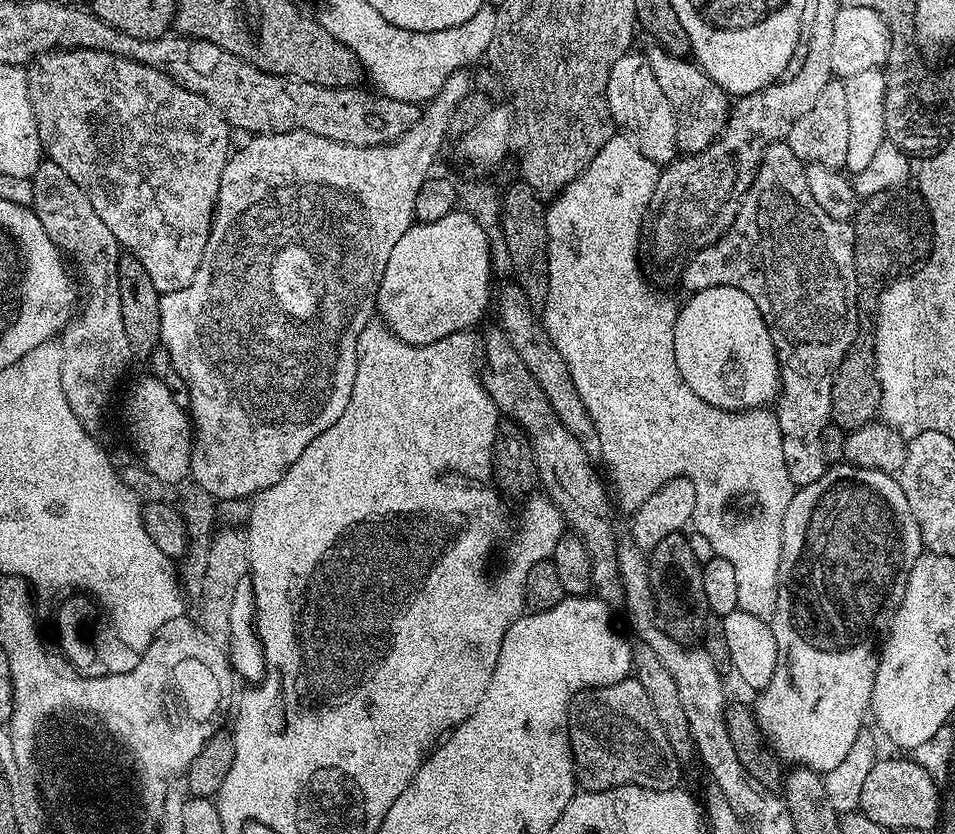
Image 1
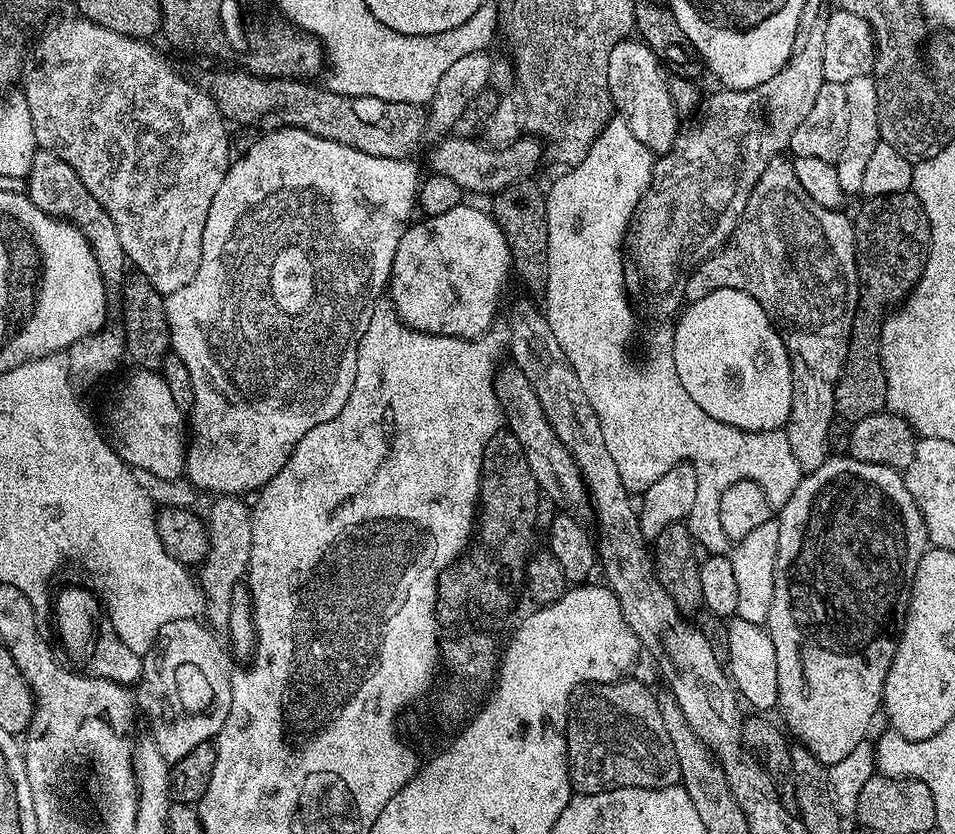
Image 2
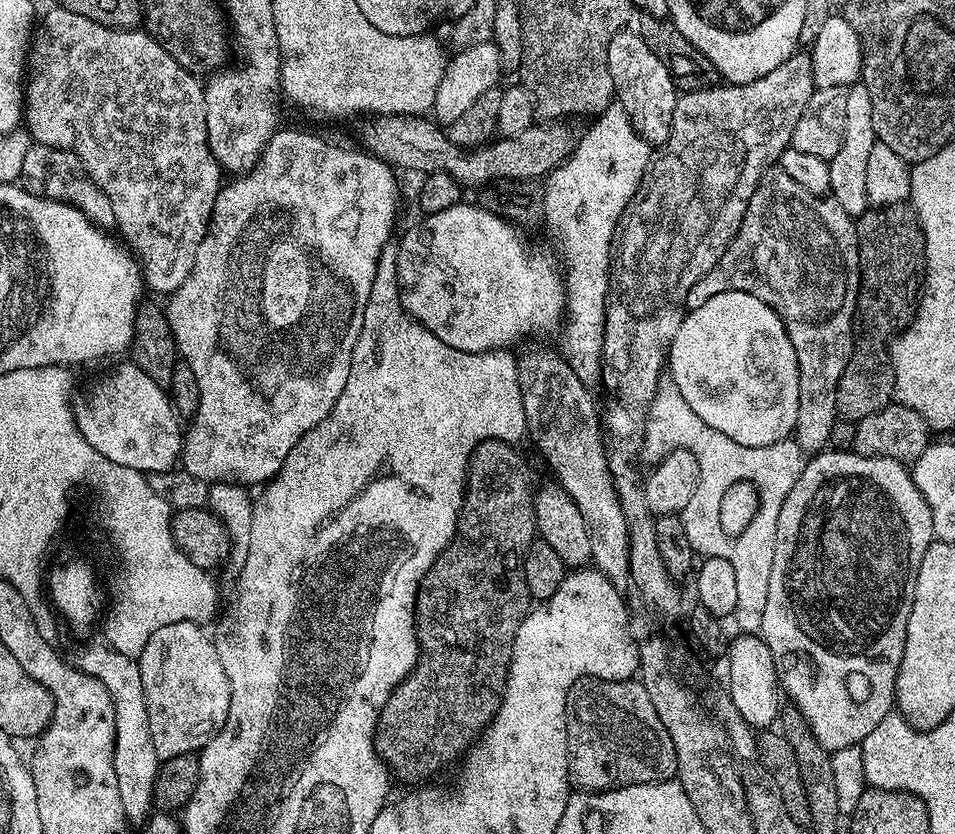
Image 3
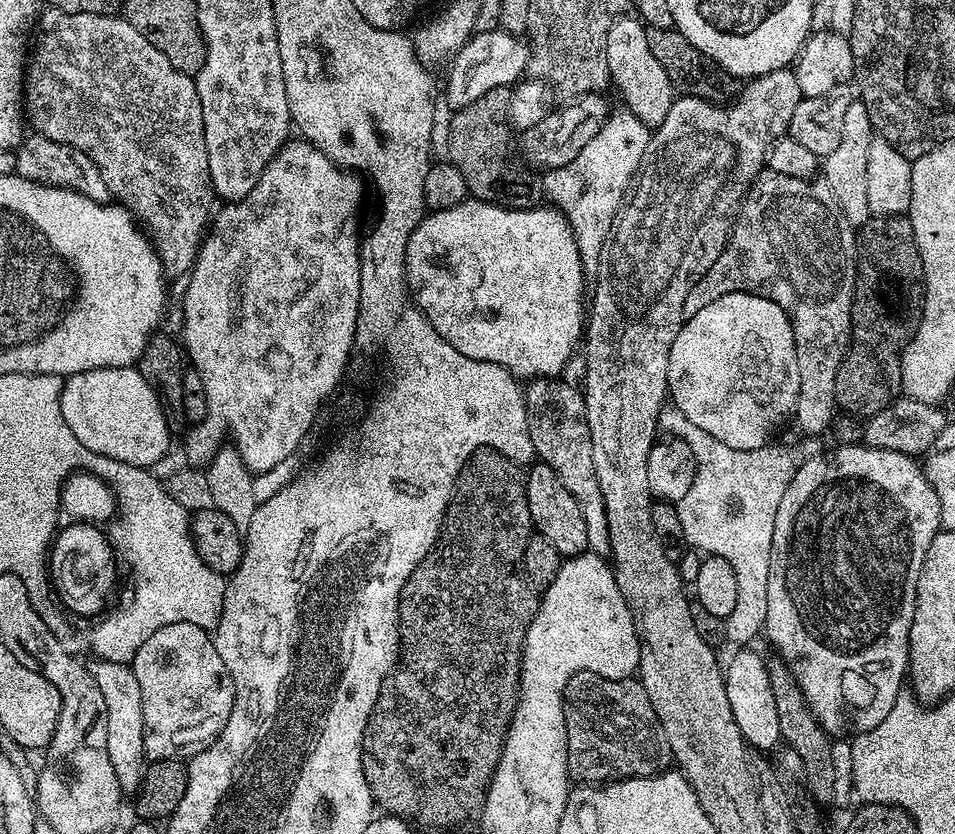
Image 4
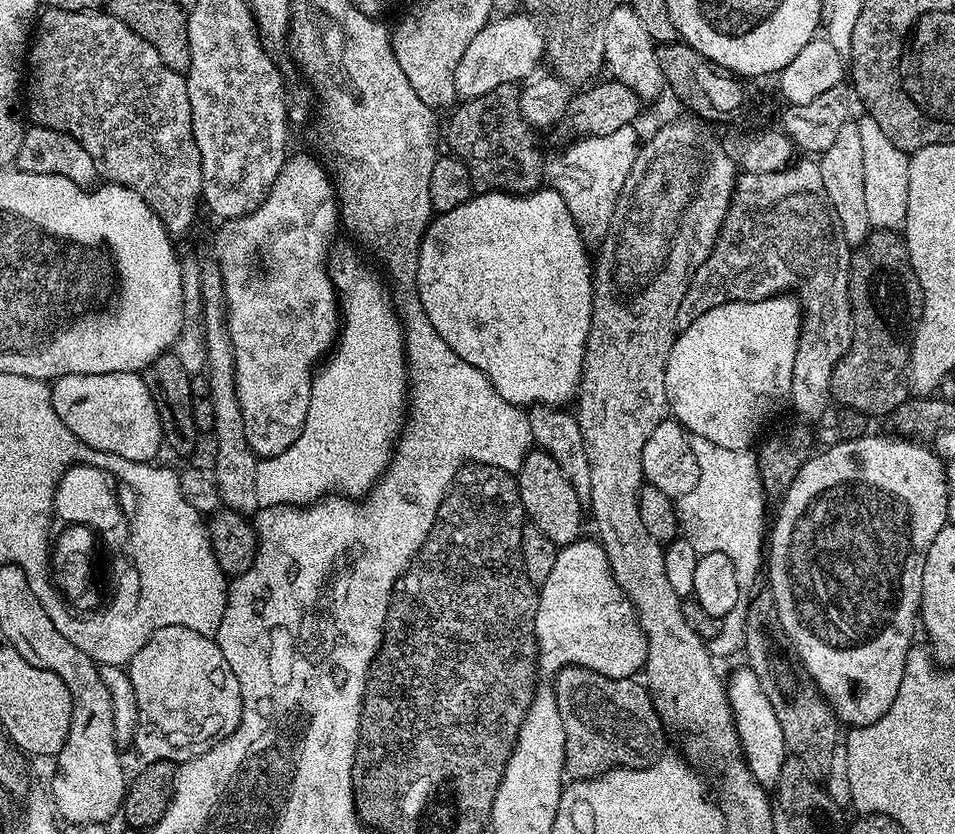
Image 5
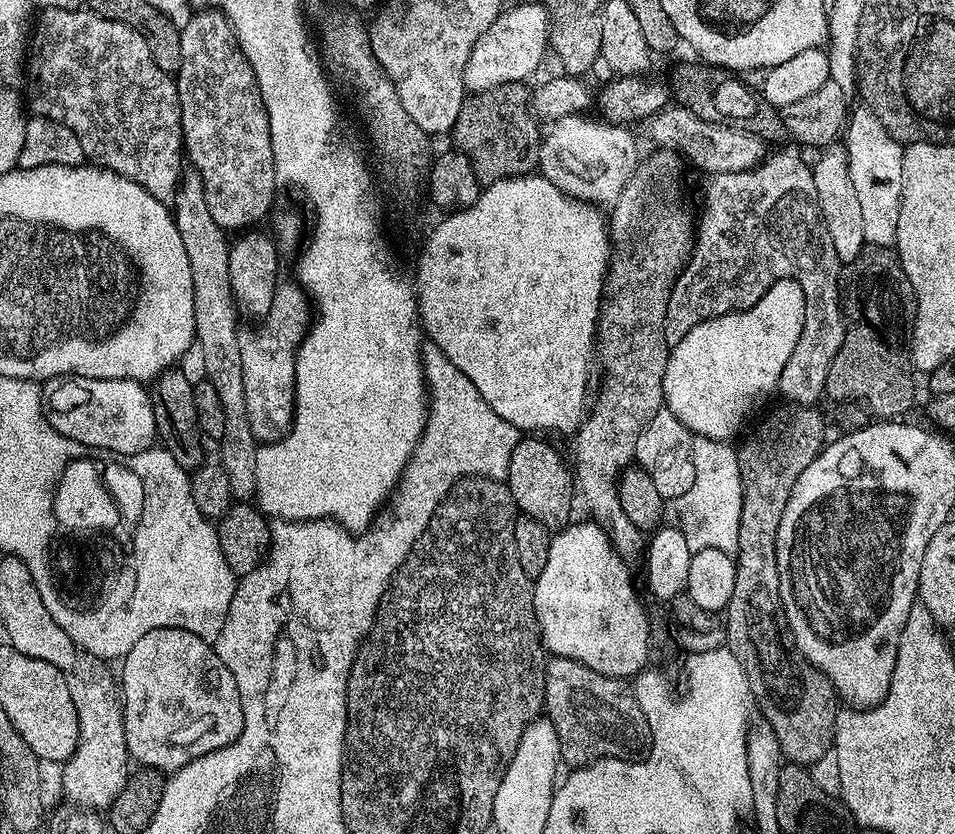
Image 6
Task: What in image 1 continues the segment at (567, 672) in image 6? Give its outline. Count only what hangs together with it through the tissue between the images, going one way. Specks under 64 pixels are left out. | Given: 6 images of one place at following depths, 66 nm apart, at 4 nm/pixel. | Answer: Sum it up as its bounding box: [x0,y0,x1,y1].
[568,679,682,792]

